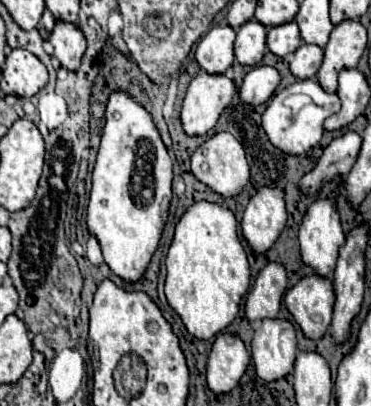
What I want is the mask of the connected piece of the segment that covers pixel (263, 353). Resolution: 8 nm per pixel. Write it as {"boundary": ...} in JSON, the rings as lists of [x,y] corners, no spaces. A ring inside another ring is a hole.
{"boundary":[[[263,320],[251,340],[255,372],[265,382],[275,382],[293,372],[297,340],[287,320]],[[255,342],[255,346],[253,346]]]}

